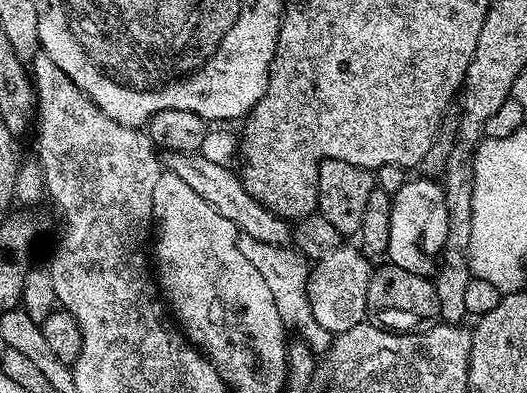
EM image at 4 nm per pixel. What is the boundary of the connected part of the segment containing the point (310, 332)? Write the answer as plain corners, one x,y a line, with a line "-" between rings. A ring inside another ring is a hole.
262,242
253,243
251,262
253,267
262,275
264,284
276,300
277,312
285,325
291,326
299,333
301,341
308,344
315,354
324,354
330,349
332,335
314,321
311,314
311,304
307,300
306,286
309,278
309,267
302,256
287,247
264,245

